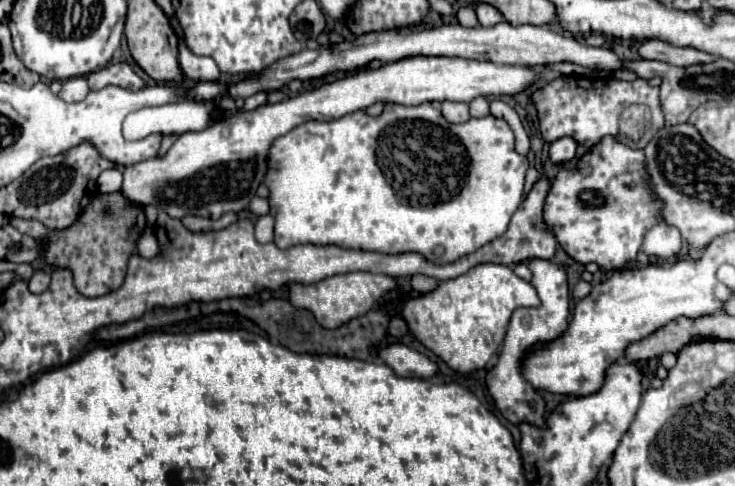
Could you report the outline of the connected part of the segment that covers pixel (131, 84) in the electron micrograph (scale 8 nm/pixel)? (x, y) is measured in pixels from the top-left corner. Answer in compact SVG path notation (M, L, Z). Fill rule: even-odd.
M108 64L88 76L90 90L102 90L104 86L120 86L120 88L130 88L130 90L140 90L144 86L144 80L126 64Z

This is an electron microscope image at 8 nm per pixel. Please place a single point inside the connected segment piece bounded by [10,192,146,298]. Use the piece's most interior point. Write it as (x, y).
(96, 247)

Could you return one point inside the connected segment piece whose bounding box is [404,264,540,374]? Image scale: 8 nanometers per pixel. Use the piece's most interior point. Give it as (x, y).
(464, 321)

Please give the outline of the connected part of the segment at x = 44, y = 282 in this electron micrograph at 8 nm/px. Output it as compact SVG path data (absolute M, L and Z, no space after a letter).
M36 270L36 272L32 274L32 278L28 280L28 288L30 288L34 294L44 292L44 290L48 288L48 284L50 284L50 274L44 272L44 270Z

